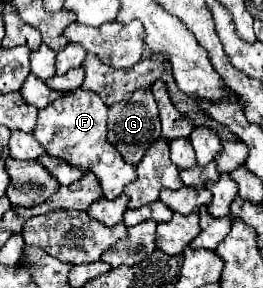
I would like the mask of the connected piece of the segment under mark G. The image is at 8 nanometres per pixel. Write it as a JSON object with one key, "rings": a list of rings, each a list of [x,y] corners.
{"rings":[[[150,88],[146,92],[134,92],[126,104],[114,104],[108,108],[108,140],[126,160],[126,164],[136,166],[142,160],[144,152],[150,148],[150,144],[160,138],[160,132],[162,126],[158,120],[158,106]]]}

